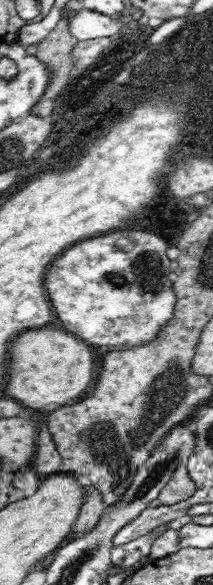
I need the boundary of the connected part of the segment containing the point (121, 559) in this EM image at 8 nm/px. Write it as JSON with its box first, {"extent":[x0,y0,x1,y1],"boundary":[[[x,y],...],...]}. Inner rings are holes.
{"extent":[111,525,169,568],"boundary":[[[161,525],[161,527],[153,529],[153,531],[148,532],[143,537],[139,537],[139,539],[111,548],[112,565],[122,568],[136,568],[145,560],[149,560],[152,553],[151,545],[153,545],[153,541],[169,529],[169,525]]]}

